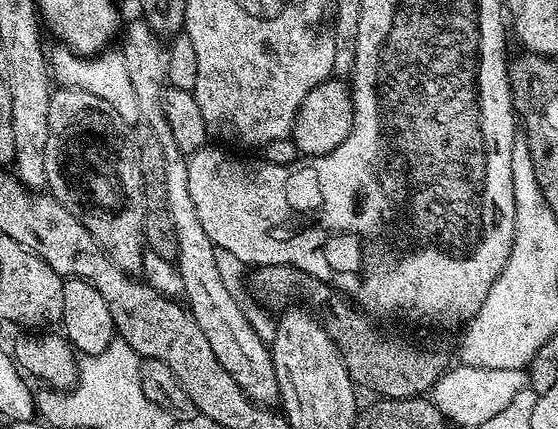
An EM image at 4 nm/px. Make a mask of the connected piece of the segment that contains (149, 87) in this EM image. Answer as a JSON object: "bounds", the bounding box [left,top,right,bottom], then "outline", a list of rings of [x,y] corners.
{"bounds":[120,19,279,407],"outline":[[[135,19],[127,29],[125,26],[121,41],[120,52],[125,70],[128,71],[129,82],[136,91],[141,120],[150,124],[149,132],[160,143],[160,147],[164,147],[166,207],[170,212],[170,221],[174,224],[174,234],[178,237],[176,264],[180,279],[184,279],[185,304],[196,323],[200,323],[200,331],[204,331],[212,351],[216,351],[220,367],[224,367],[224,371],[228,371],[228,375],[236,379],[239,387],[253,401],[267,407],[273,406],[279,400],[279,394],[271,346],[262,341],[260,335],[256,335],[252,323],[246,318],[245,308],[241,304],[238,306],[239,298],[232,291],[228,291],[228,287],[224,287],[224,279],[220,279],[220,270],[216,267],[216,247],[212,239],[208,239],[208,231],[204,231],[204,223],[200,223],[200,215],[196,215],[196,203],[192,203],[192,194],[188,191],[187,158],[176,147],[176,139],[172,137],[172,131],[166,122],[162,94],[168,88],[167,42],[141,19]]]}

